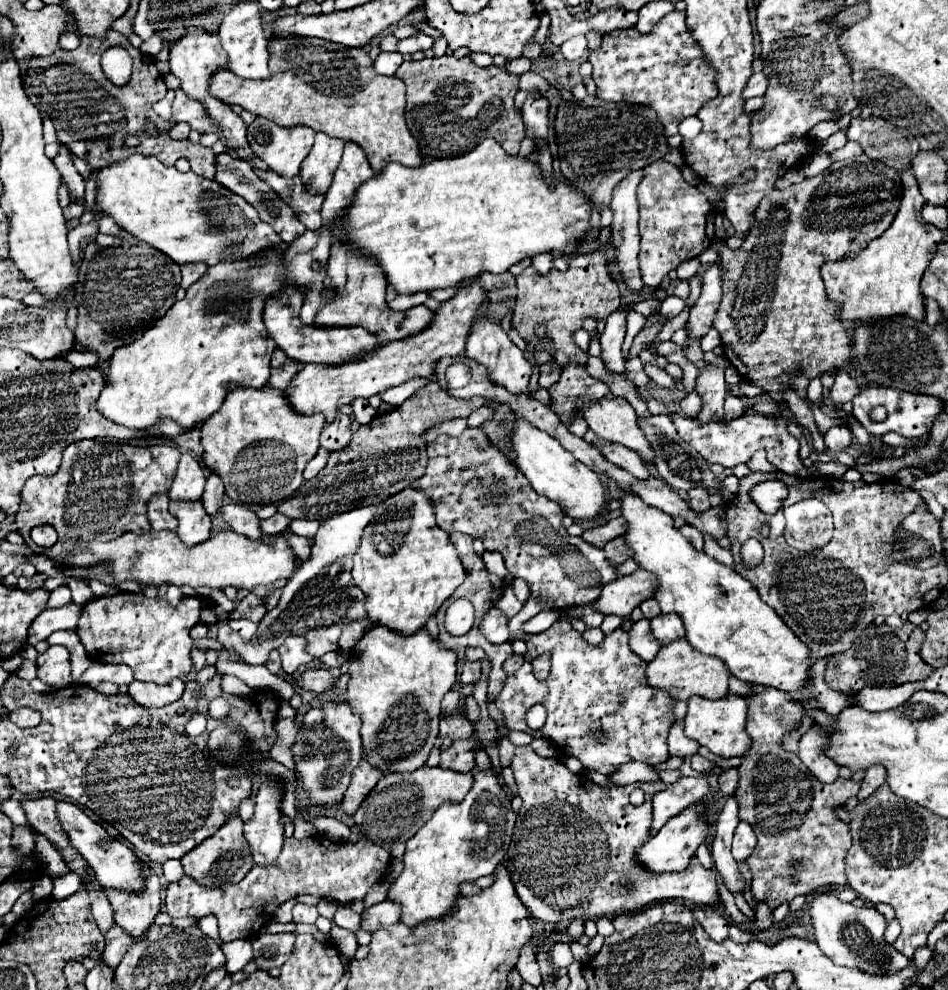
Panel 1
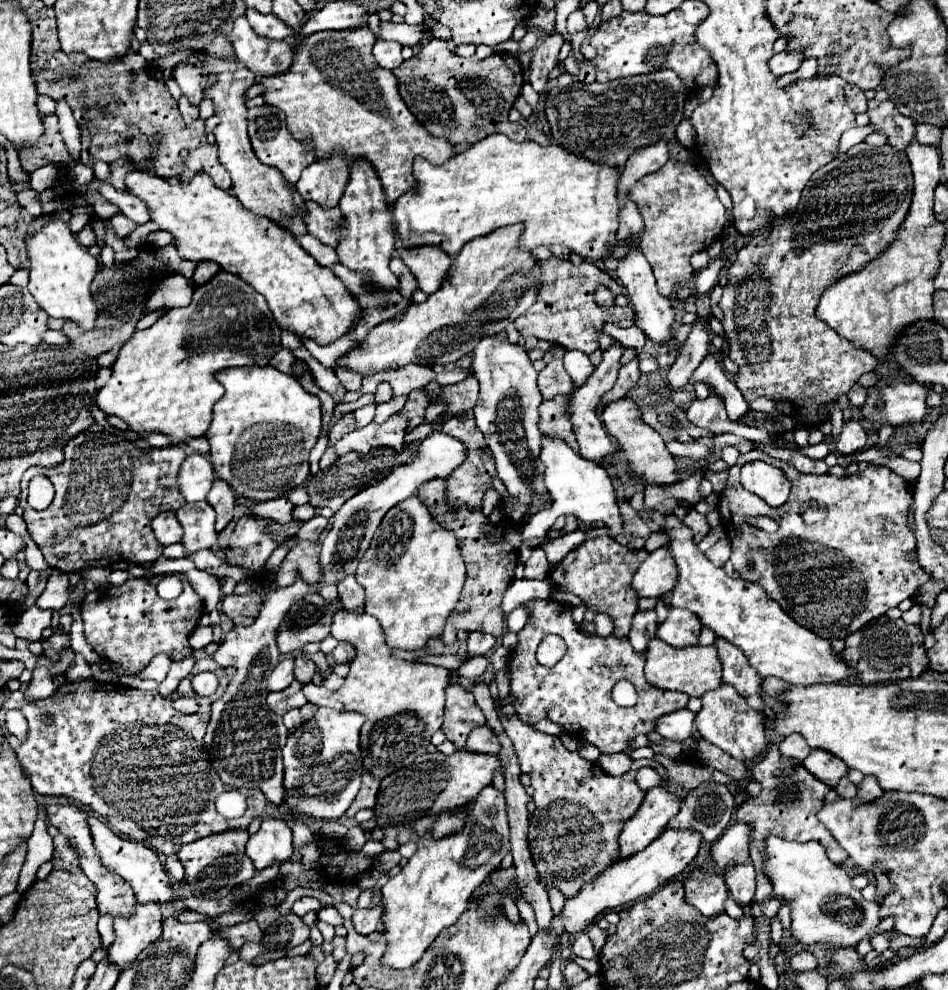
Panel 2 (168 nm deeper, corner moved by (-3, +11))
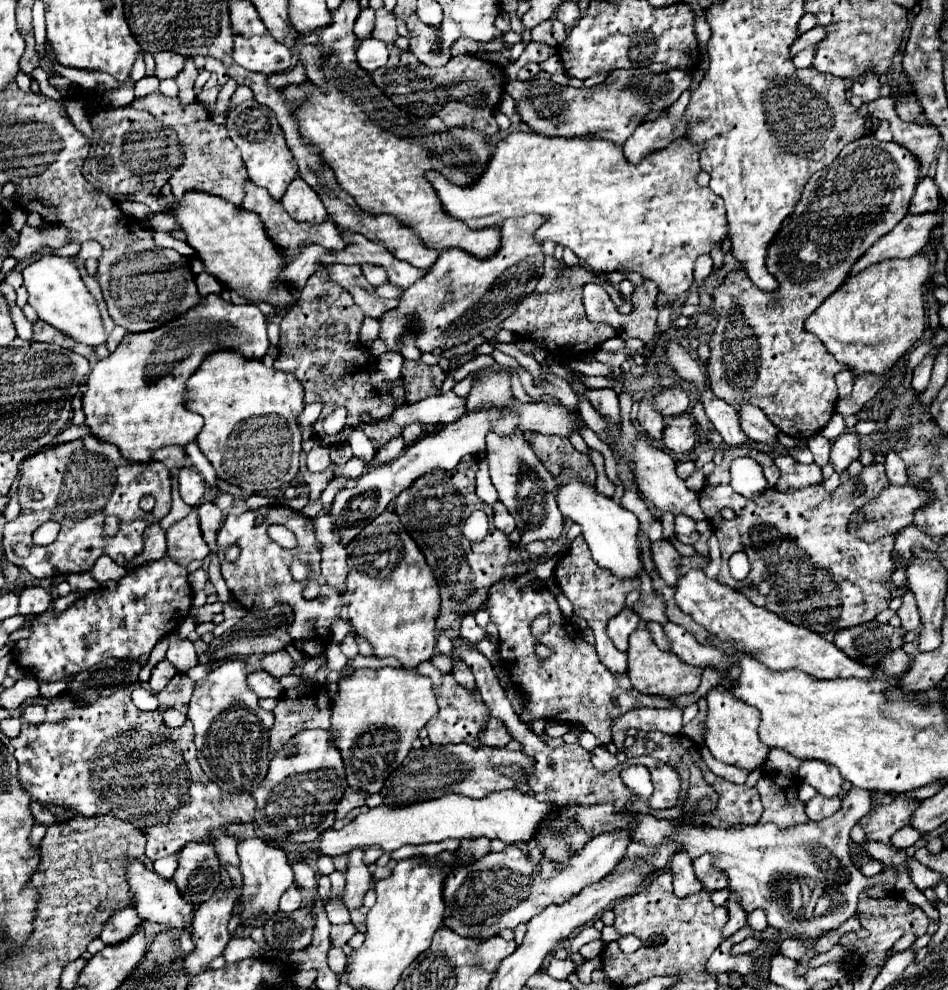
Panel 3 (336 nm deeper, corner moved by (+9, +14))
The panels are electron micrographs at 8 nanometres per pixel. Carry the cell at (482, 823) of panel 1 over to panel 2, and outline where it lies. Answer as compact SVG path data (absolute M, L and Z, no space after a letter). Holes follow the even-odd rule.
M488 785L472 803L466 803L464 807L468 807L468 823L464 823L464 831L460 831L460 835L434 839L432 833L426 831L418 837L418 849L402 871L388 879L382 887L382 921L388 939L388 949L382 957L384 965L396 969L414 965L436 935L458 921L462 911L468 907L474 889L510 851L506 799L502 791Z

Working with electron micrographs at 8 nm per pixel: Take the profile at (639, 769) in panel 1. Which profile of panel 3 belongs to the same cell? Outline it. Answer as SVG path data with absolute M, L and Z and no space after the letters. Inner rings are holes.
M598 746L592 750L592 764L594 764L594 768L606 772L606 770L612 770L618 766L618 758L616 758L616 754L608 752L604 746Z

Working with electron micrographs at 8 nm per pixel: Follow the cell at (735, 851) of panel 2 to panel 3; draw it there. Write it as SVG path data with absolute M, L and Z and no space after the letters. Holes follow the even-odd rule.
M704 854L704 856L694 860L694 872L696 872L696 878L700 880L700 884L704 884L704 890L708 890L708 892L728 888L726 874L712 866L712 856L710 854Z

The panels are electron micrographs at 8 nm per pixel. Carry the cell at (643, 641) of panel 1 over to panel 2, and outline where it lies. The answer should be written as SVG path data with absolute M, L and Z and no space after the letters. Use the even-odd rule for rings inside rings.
M654 609L638 611L638 615L632 621L630 633L628 633L628 639L630 639L632 647L636 651L646 651L648 639L654 639L654 635L656 635L656 627L658 627L658 621L656 621Z

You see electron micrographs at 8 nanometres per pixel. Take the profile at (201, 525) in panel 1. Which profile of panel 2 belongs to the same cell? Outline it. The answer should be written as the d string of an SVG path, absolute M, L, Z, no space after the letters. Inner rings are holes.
M208 501L186 503L176 511L180 525L184 527L182 543L188 553L200 549L216 549L216 531L214 531L214 511Z

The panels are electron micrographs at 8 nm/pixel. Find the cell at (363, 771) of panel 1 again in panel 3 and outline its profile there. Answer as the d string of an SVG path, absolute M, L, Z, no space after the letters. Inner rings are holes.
M346 790L344 798L338 802L338 808L336 808L336 820L344 818L344 816L346 816L350 810L354 810L354 808L362 808L364 802L366 802L366 798L368 798L368 794L364 794L364 792Z

